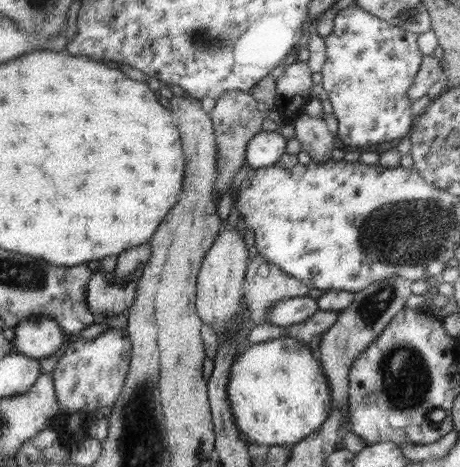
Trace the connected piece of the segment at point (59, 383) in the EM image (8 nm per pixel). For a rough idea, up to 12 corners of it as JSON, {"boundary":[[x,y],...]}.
{"boundary":[[126,329],[79,337],[51,374],[60,410],[112,407],[130,364]]}

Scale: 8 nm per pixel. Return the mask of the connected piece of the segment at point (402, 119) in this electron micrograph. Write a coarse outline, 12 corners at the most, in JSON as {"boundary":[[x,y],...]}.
{"boundary":[[355,4],[324,38],[348,146],[410,132],[418,34]]}

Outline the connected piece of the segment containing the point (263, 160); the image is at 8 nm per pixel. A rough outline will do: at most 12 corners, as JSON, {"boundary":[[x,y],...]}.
{"boundary":[[262,130],[248,143],[254,169],[271,167],[286,151],[284,136]]}

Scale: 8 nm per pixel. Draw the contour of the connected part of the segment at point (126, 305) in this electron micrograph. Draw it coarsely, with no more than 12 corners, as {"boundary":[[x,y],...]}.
{"boundary":[[92,276],[87,303],[93,313],[126,315],[136,300],[135,279],[109,284]]}

